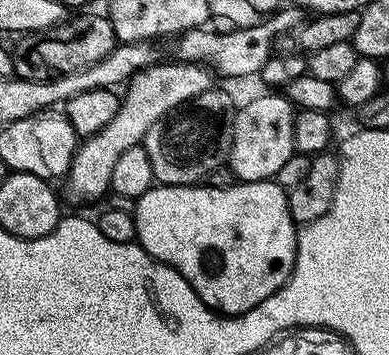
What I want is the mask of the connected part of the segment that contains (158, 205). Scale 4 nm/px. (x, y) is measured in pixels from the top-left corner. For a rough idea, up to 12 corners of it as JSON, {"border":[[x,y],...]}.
{"border":[[276,180],[154,184],[136,244],[239,317],[293,273]]}

